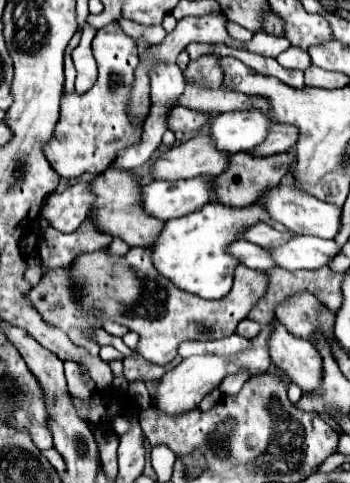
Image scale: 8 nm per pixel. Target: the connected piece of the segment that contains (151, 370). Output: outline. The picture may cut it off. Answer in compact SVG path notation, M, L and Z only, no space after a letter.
M134 352L132 356L124 358L124 376L128 382L134 382L134 380L160 380L170 368L174 368L182 361L181 356L176 356L170 364L166 366L160 366L160 364L154 364L150 360L146 360L142 354Z

